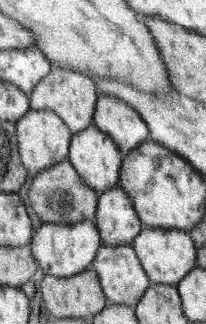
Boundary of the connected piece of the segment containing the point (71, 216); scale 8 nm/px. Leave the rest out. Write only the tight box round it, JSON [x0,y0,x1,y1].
[29,160,100,226]

